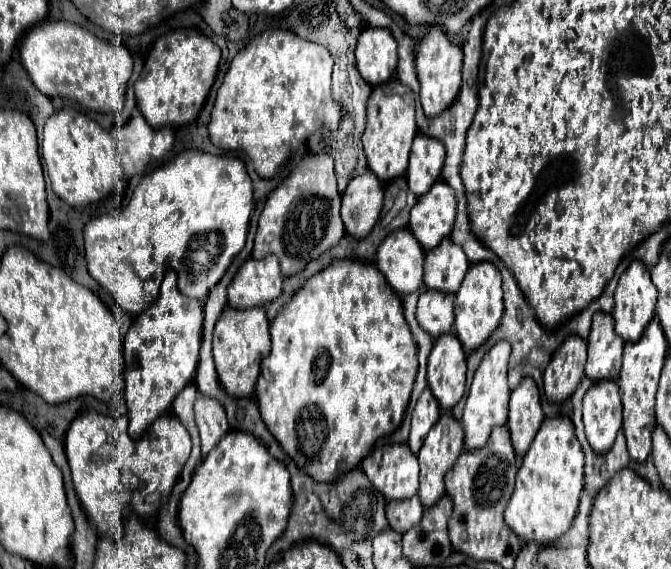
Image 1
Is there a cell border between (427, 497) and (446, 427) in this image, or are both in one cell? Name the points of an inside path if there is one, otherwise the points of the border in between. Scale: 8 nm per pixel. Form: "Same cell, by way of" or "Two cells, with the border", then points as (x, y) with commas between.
Same cell, by way of (431, 495), (438, 470)

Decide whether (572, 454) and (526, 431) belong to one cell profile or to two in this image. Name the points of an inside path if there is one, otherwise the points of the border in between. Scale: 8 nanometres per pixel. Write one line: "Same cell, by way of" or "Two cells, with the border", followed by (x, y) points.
Two cells, with the border (520, 460), (528, 452), (545, 418)

